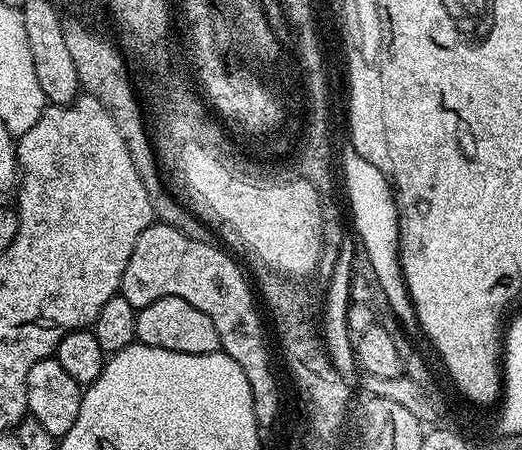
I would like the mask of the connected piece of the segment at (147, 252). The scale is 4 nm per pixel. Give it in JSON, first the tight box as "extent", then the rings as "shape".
{"extent":[120,224,282,428],"shape":[[[151,224],[148,228],[144,228],[144,232],[140,232],[140,240],[136,240],[136,248],[132,248],[132,256],[128,256],[128,268],[124,268],[124,276],[122,277],[122,285],[120,287],[120,297],[122,297],[124,300],[128,300],[128,304],[132,304],[135,308],[141,308],[143,306],[147,306],[148,304],[152,304],[152,300],[160,300],[164,296],[180,296],[180,300],[188,300],[188,304],[192,304],[192,308],[200,308],[200,312],[204,312],[208,316],[208,320],[212,320],[212,324],[216,324],[216,336],[218,337],[218,345],[220,347],[221,353],[227,354],[228,357],[230,357],[232,360],[236,360],[236,364],[240,364],[240,368],[244,372],[244,376],[248,376],[248,384],[252,388],[252,404],[254,405],[254,411],[256,412],[256,420],[258,421],[259,427],[266,428],[266,426],[270,426],[273,424],[274,421],[278,418],[278,405],[281,404],[282,398],[280,395],[278,395],[278,382],[276,379],[274,379],[274,370],[272,367],[270,367],[270,350],[268,347],[266,347],[266,334],[264,331],[262,331],[262,318],[260,315],[258,315],[258,306],[256,303],[254,303],[254,298],[256,300],[256,294],[255,291],[252,289],[251,283],[248,281],[246,283],[246,278],[244,275],[242,275],[242,270],[240,267],[237,266],[236,263],[233,262],[232,259],[229,258],[227,251],[223,249],[221,245],[215,244],[214,242],[201,242],[200,240],[192,240],[188,236],[184,236],[184,232],[176,232],[176,228],[168,228],[167,226],[161,225],[161,224]]]}

